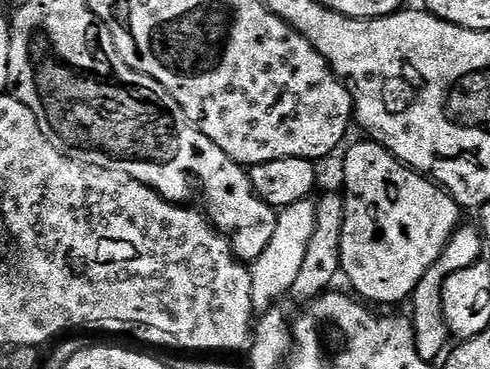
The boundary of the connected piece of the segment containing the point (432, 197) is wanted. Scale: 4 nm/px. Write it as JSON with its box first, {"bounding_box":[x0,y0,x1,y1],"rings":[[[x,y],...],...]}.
{"bounding_box":[341,138,460,305],"rings":[[[370,138],[362,139],[366,140],[345,149],[346,161],[342,164],[342,180],[346,183],[346,192],[344,191],[341,275],[350,279],[351,286],[355,288],[353,291],[363,301],[371,305],[398,304],[401,300],[409,301],[413,297],[420,278],[428,274],[428,270],[440,258],[444,246],[458,231],[460,209],[445,188],[438,187],[433,180],[403,164],[380,142]]]}

